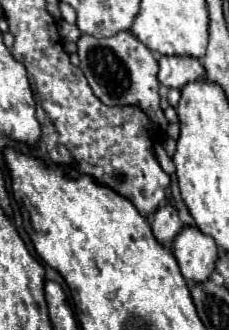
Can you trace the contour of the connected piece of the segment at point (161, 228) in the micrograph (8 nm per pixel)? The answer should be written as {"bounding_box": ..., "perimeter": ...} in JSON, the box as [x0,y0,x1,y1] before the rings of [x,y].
{"bounding_box":[150,204,184,244],"perimeter":[[[162,204],[156,210],[156,214],[150,218],[150,226],[160,244],[170,244],[184,228],[184,224],[180,222],[178,212],[172,204]]]}

